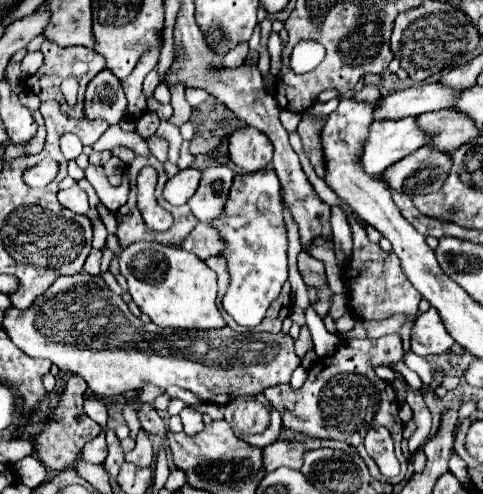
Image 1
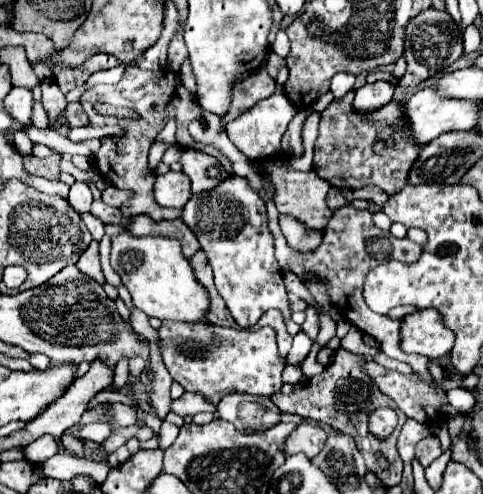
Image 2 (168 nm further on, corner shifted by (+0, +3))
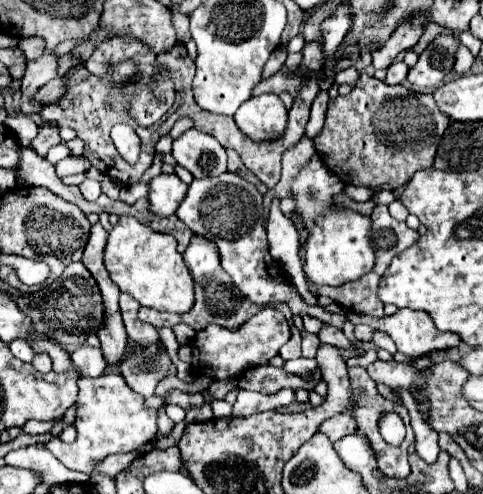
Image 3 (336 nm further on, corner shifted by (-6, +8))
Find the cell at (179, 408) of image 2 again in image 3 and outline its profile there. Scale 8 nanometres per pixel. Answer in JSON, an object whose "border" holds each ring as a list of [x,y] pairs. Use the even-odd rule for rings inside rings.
{"border":[[[216,380],[210,384],[210,392],[216,400],[222,400],[234,388],[238,388],[238,380]]]}

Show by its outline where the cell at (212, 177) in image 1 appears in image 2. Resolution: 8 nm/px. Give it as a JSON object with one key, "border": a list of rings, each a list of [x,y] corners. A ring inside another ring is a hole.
{"border":[[[184,151],[180,157],[180,163],[182,163],[182,171],[192,181],[192,193],[196,195],[218,187],[226,177],[230,177],[224,165],[208,153]]]}

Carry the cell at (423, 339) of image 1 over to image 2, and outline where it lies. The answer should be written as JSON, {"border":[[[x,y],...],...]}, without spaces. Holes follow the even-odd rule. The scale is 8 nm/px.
{"border":[[[418,309],[402,321],[402,351],[440,359],[450,353],[454,333],[444,323],[438,309]]]}

